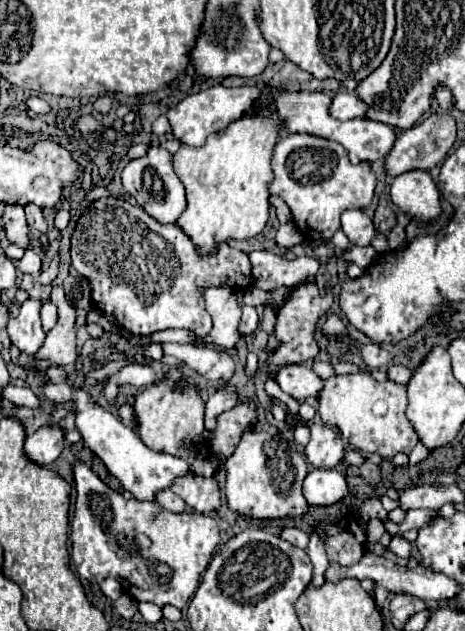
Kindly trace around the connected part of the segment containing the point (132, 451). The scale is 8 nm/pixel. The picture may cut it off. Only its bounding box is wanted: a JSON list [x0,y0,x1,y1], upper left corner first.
[44,368,190,502]

